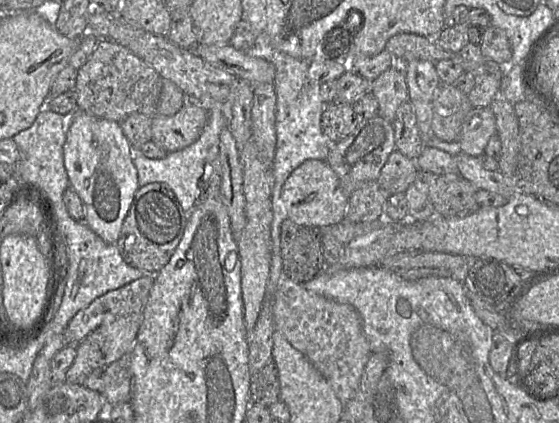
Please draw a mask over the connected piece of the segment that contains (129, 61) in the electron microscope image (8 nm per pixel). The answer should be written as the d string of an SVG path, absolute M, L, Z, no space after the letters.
M100 39L92 55L77 70L75 90L77 108L87 114L121 122L132 113L154 116L160 97L163 78L126 47Z

